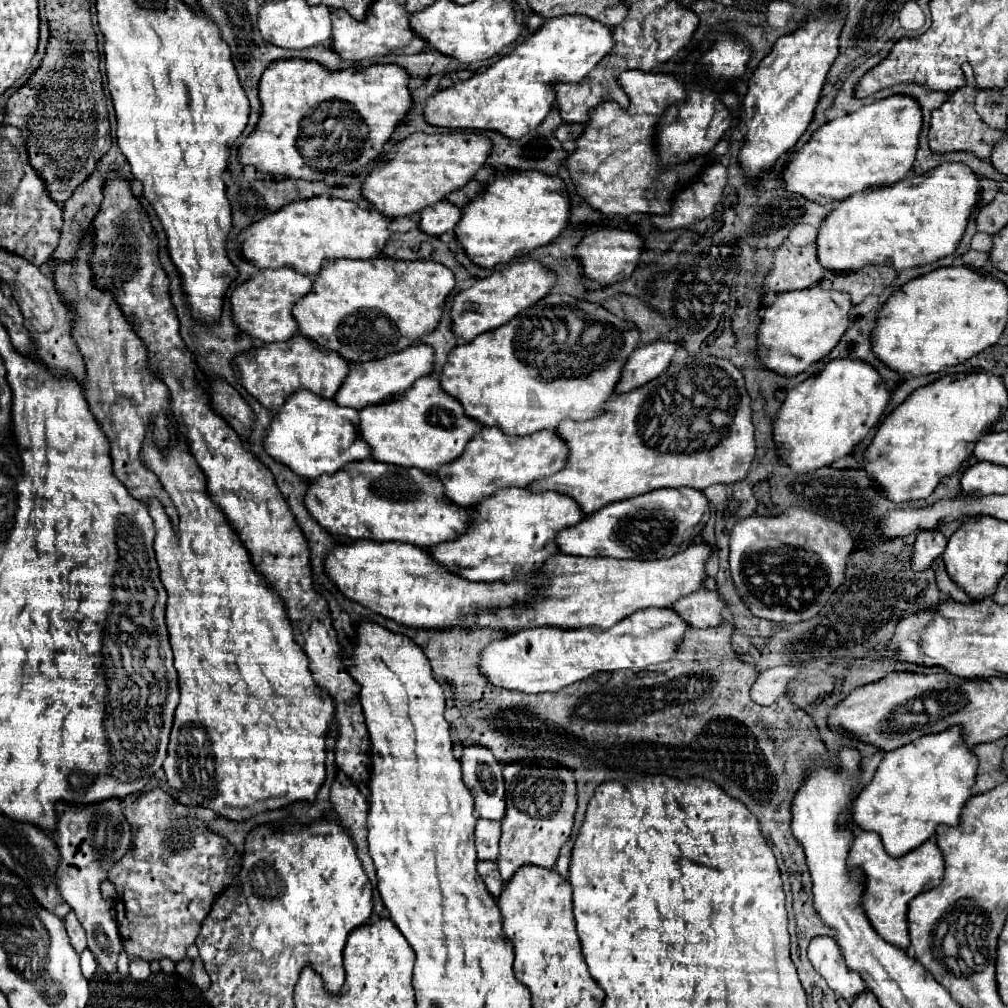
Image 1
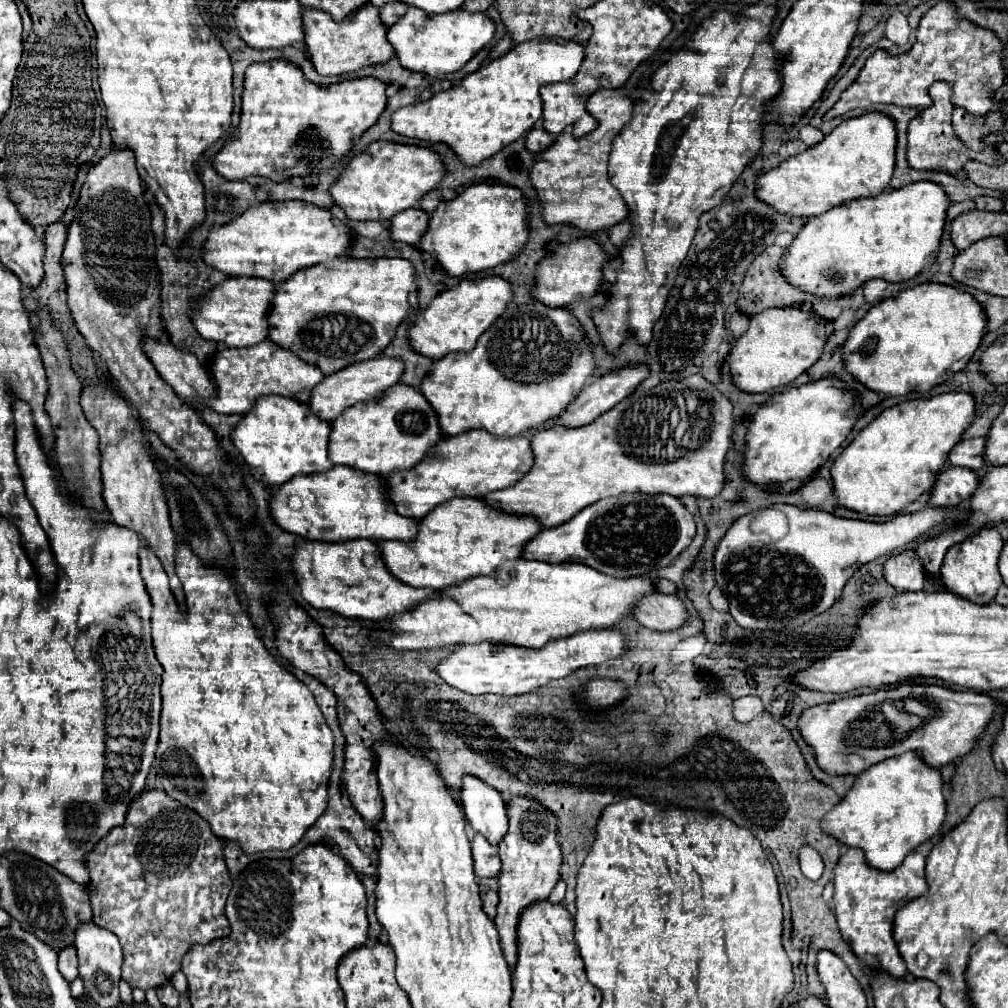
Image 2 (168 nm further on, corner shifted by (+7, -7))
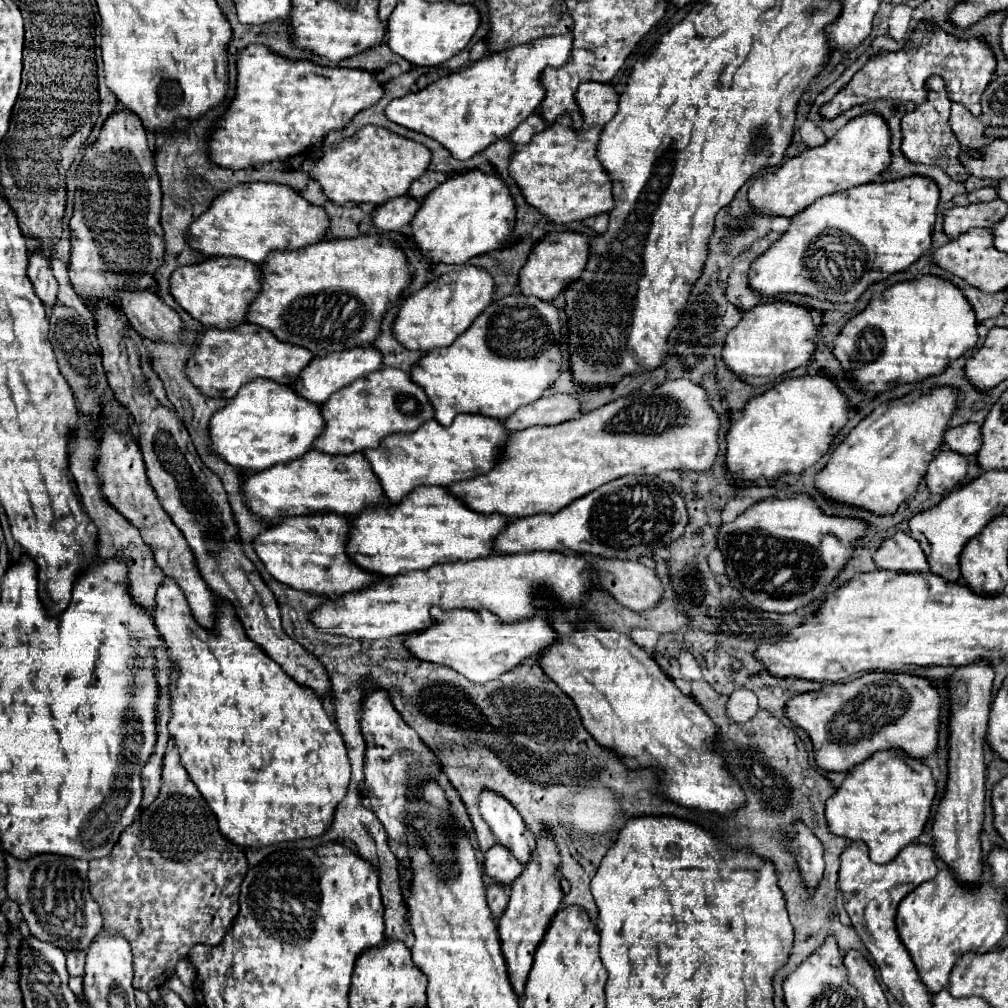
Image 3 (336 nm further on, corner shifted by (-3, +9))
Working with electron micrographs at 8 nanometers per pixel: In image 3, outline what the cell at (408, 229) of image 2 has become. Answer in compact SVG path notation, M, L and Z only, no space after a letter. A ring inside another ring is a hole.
M398 196L396 200L388 200L388 204L376 206L372 214L374 226L380 230L400 230L402 226L408 226L414 218L420 202L410 196Z

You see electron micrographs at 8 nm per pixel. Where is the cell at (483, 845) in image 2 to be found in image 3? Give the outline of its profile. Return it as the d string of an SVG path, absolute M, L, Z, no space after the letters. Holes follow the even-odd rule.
M496 844L494 848L490 848L486 852L484 874L492 882L498 882L498 884L504 884L504 886L512 886L522 870L524 870L524 866L504 846Z

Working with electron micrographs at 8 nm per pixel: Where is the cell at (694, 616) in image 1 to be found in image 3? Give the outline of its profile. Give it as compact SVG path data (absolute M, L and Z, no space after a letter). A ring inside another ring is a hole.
M588 556L588 564L596 568L596 586L614 596L622 606L646 610L660 600L662 586L654 568L632 560L608 560L600 556Z

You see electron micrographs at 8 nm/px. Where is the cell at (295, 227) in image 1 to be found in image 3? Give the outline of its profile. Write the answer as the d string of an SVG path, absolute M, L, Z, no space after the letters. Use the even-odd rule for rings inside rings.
M250 182L238 184L216 196L210 208L198 216L188 230L188 244L206 256L234 256L262 264L274 250L300 250L322 240L328 218L322 208L306 202L284 184Z

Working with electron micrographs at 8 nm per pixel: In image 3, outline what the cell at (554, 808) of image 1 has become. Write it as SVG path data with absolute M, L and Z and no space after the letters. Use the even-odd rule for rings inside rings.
M544 834L534 850L534 860L524 866L524 872L520 880L512 884L512 894L508 900L508 906L498 920L498 936L502 942L502 956L508 964L508 978L512 978L512 988L516 990L516 996L522 998L524 994L524 982L528 978L528 972L534 962L534 952L538 944L542 942L548 924L552 922L552 916L558 912L562 902L562 890L560 882L556 878L556 866L560 862L560 856L556 856L558 850L554 846L552 836Z

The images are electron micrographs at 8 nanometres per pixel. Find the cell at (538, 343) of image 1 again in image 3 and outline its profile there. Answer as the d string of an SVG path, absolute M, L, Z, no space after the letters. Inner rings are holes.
M510 294L494 300L480 312L472 326L450 346L424 354L420 362L412 366L410 378L424 388L434 408L436 422L444 426L452 424L456 414L482 414L498 420L508 418L504 420L508 430L560 424L580 416L580 402L576 396L542 396L560 374L560 336L560 316L552 304L534 296Z

